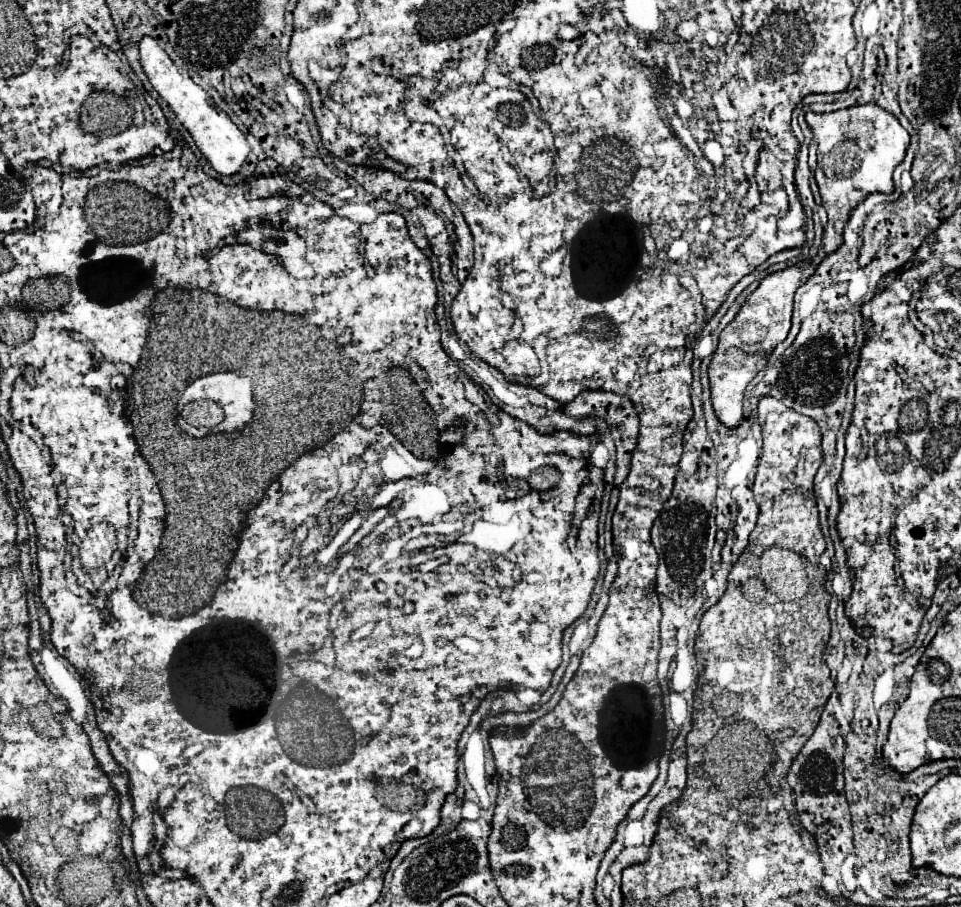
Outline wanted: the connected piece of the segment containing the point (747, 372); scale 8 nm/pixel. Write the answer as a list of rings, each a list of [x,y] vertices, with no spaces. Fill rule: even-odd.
[[[812,260],[798,262],[800,266],[788,266],[780,272],[768,274],[760,286],[748,296],[736,318],[722,330],[718,348],[708,368],[710,386],[712,386],[712,404],[718,420],[728,428],[734,428],[742,422],[742,398],[748,382],[766,366],[772,350],[788,336],[790,318],[792,318],[792,298],[794,292],[814,274],[816,266]]]

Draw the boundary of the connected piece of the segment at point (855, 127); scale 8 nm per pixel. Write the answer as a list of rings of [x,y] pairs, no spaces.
[[[878,104],[852,106],[830,114],[806,112],[806,122],[818,142],[818,168],[816,182],[822,194],[822,204],[828,212],[828,224],[824,228],[822,248],[824,254],[834,252],[842,244],[842,230],[850,218],[850,212],[874,192],[894,192],[892,172],[904,160],[910,146],[910,134],[898,118]]]

